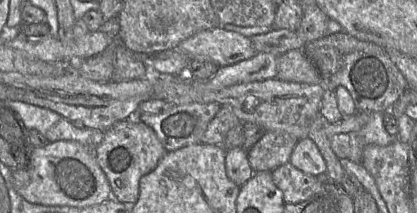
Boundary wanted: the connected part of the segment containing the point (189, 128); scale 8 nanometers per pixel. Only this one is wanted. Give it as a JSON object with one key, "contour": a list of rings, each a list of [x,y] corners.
{"contour":[[[218,103],[172,105],[161,114],[139,113],[140,120],[150,126],[167,150],[172,152],[201,143],[208,124],[220,110]]]}

